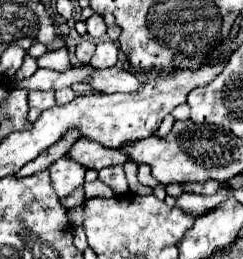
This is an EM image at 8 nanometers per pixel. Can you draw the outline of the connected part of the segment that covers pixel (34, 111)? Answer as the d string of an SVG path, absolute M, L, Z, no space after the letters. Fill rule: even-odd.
M32 90L32 92L28 92L28 106L30 106L30 110L28 110L28 122L32 124L40 116L42 110L52 108L54 104L56 104L54 102L54 90L48 90L48 92L36 92L36 90Z

